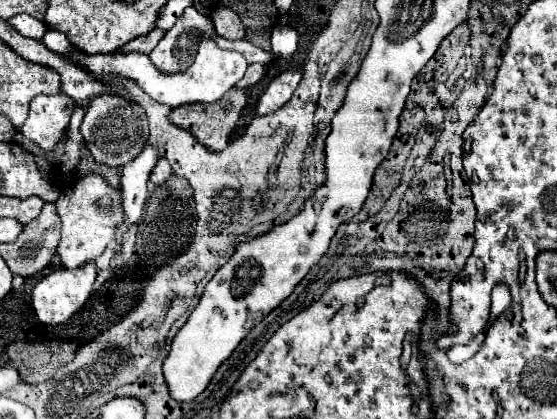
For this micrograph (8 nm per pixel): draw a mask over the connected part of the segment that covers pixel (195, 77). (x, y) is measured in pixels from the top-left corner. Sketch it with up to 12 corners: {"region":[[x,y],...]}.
{"region":[[49,29],[47,49],[93,75],[137,81],[179,107],[219,101],[247,71],[237,51],[199,45],[181,73],[143,53],[85,55]]}

